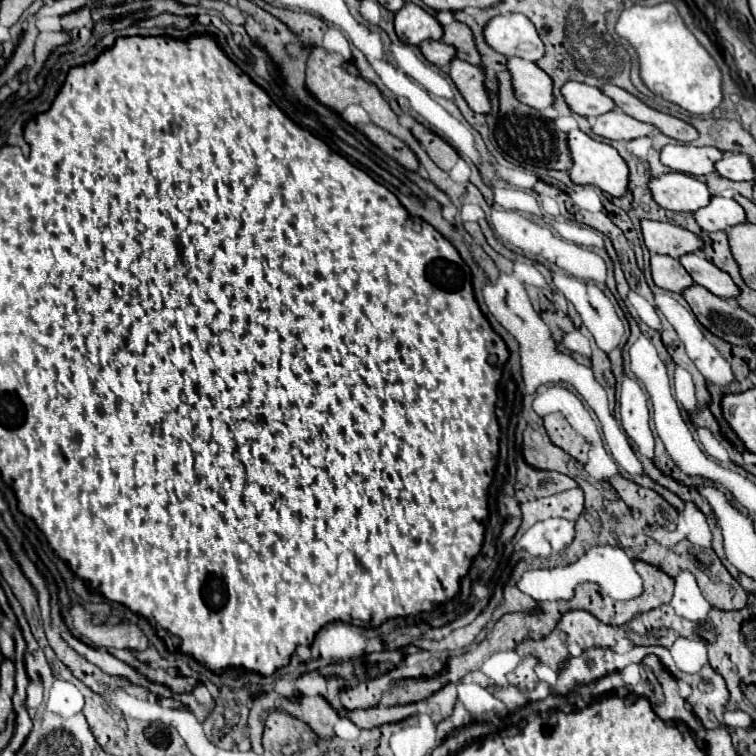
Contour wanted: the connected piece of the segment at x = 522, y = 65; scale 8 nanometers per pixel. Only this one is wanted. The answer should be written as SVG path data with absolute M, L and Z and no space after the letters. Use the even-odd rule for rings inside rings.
M509 58L509 72L513 76L513 88L517 100L537 110L553 108L553 80L535 62L523 58Z

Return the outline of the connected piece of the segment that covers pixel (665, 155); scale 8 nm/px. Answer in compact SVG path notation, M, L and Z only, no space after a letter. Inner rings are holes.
M669 144L661 150L661 162L675 172L703 176L715 172L715 162L723 158L717 148L697 148L691 144Z

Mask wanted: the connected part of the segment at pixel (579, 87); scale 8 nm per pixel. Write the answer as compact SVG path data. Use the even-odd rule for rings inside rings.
M571 80L561 88L561 92L563 92L569 108L581 116L595 118L595 116L615 110L615 102L609 96L605 96L597 86L589 86L589 84Z

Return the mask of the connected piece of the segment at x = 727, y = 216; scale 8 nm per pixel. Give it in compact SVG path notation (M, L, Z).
M713 196L709 206L697 210L693 216L695 216L697 224L707 232L727 230L727 228L747 222L747 216L745 216L745 210L741 208L741 204L737 204L731 198L721 198L721 196Z

